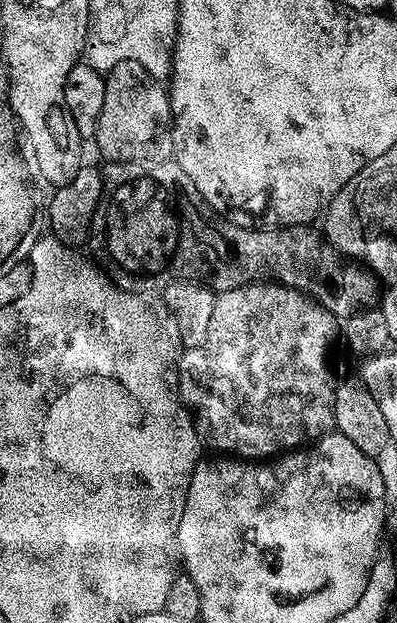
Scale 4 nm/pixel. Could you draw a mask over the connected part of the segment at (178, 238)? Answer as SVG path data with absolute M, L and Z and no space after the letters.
M173 160L165 162L107 162L101 170L103 176L103 195L95 215L91 221L91 232L89 235L90 257L101 267L104 274L122 290L129 290L132 294L150 295L151 290L162 292L169 284L174 282L201 282L204 286L210 286L216 292L232 290L238 286L248 286L250 282L277 282L284 286L292 286L303 294L310 294L315 301L321 303L327 311L334 314L336 319L346 319L349 314L356 314L358 310L374 307L381 298L381 282L376 275L367 269L366 265L358 261L343 257L334 246L328 246L322 233L314 225L304 224L302 226L280 226L278 228L256 228L255 226L236 226L234 222L227 221L209 204L203 202L203 197L193 188L193 180L181 172L181 168Z

